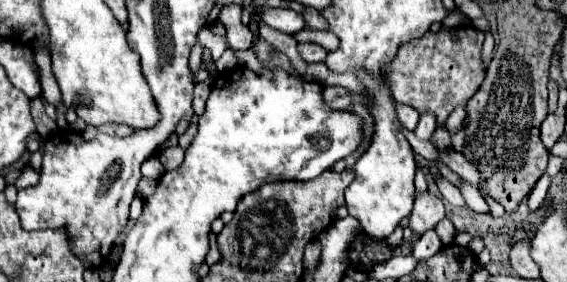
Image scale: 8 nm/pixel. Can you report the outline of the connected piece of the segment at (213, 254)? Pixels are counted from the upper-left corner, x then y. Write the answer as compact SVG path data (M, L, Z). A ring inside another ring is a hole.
M213 232L209 235L210 239L210 248L208 252L208 256L206 256L206 264L208 266L212 266L212 264L216 264L218 260L220 260L220 250L218 250L217 241L216 241L216 234Z

